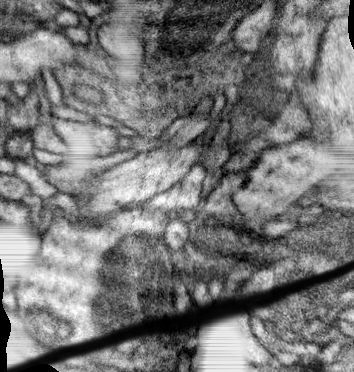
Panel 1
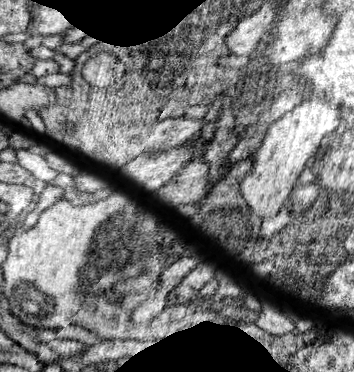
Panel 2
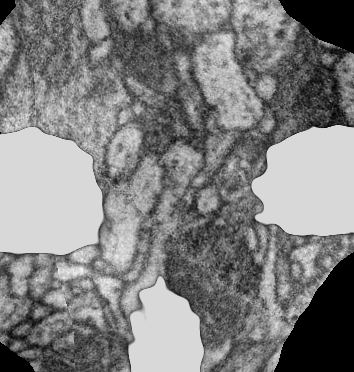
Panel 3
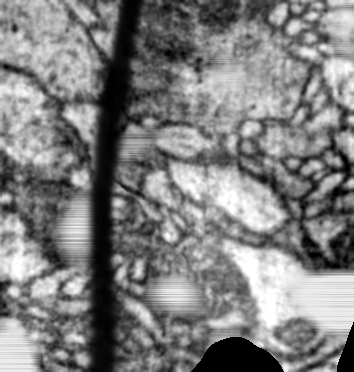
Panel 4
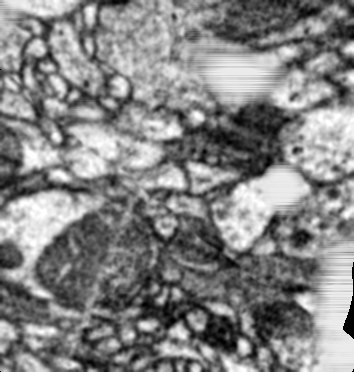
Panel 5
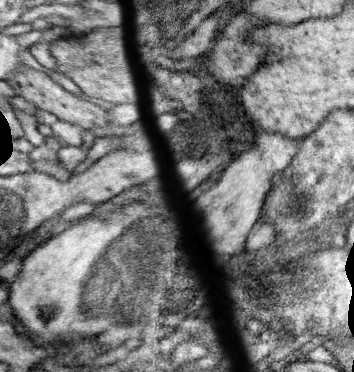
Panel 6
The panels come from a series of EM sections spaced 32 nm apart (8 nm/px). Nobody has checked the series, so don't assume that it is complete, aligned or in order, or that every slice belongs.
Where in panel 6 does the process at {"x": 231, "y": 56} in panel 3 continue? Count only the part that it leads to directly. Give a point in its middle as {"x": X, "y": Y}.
{"x": 226, "y": 211}

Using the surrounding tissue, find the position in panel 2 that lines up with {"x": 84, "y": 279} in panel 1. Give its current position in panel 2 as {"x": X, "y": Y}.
{"x": 76, "y": 248}

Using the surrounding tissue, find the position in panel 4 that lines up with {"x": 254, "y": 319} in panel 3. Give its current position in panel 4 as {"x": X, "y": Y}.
{"x": 179, "y": 326}

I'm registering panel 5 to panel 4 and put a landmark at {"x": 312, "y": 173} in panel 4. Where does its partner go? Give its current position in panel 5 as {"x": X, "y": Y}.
{"x": 55, "y": 89}

